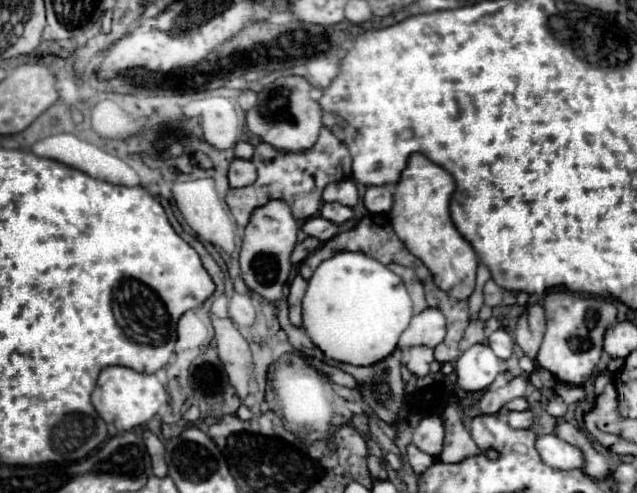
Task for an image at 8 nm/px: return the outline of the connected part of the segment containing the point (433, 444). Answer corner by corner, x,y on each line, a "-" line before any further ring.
439,416
423,418
419,422
419,426
415,428
413,444
421,452
437,458
441,454
441,450
443,450
443,422
441,422
441,418

